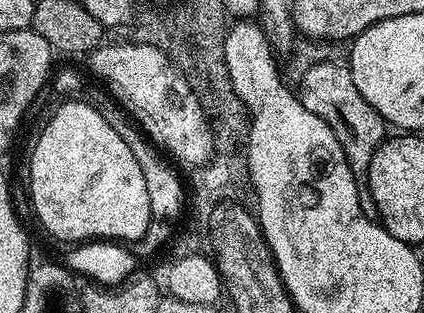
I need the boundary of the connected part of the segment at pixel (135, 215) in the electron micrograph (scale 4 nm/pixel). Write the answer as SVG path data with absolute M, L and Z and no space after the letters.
M67 99L54 112L54 117L42 128L42 133L38 136L38 141L34 144L34 153L30 156L30 200L34 203L34 212L38 215L38 220L55 236L58 240L74 240L72 242L86 242L91 238L97 238L99 241L113 242L133 242L138 240L146 233L150 221L150 207L148 206L148 190L144 187L144 174L140 171L140 166L136 158L132 155L132 150L128 150L128 139L125 135L112 130L108 122L100 115L92 105L84 100Z

